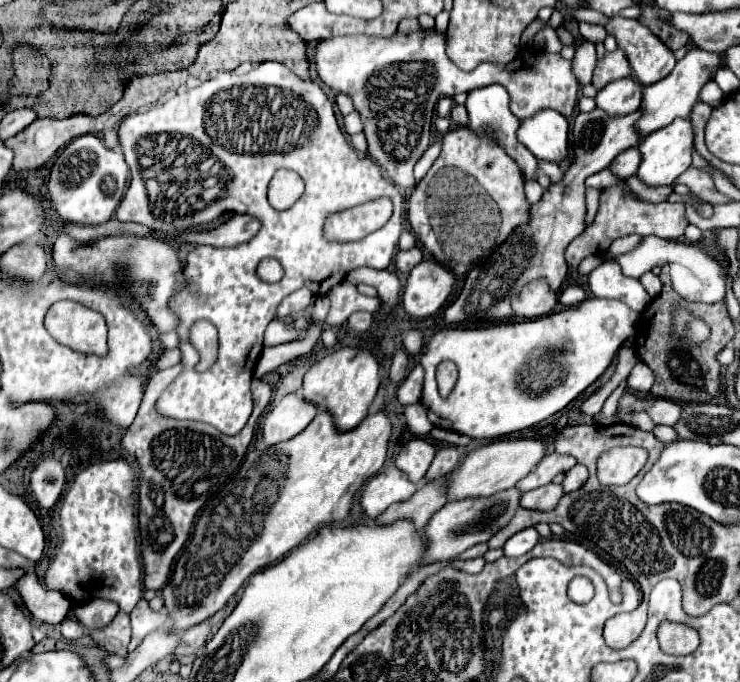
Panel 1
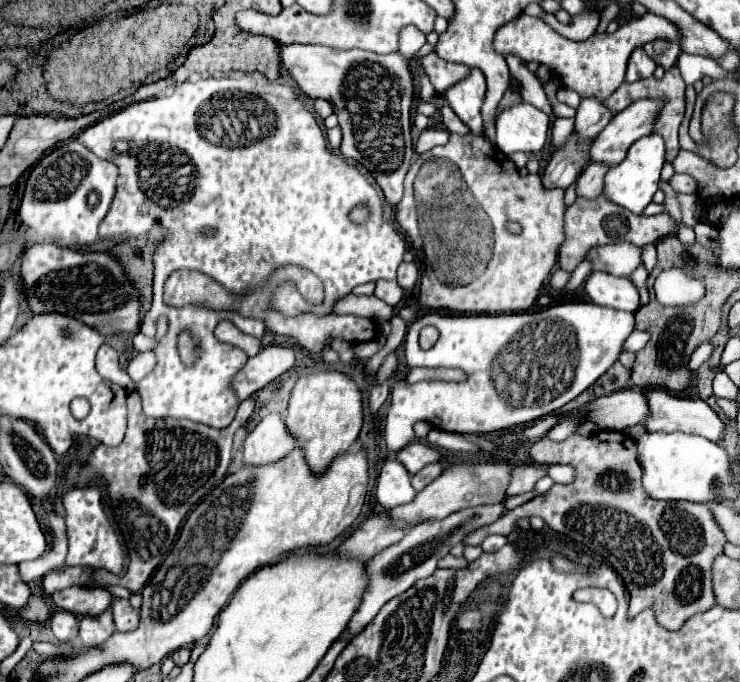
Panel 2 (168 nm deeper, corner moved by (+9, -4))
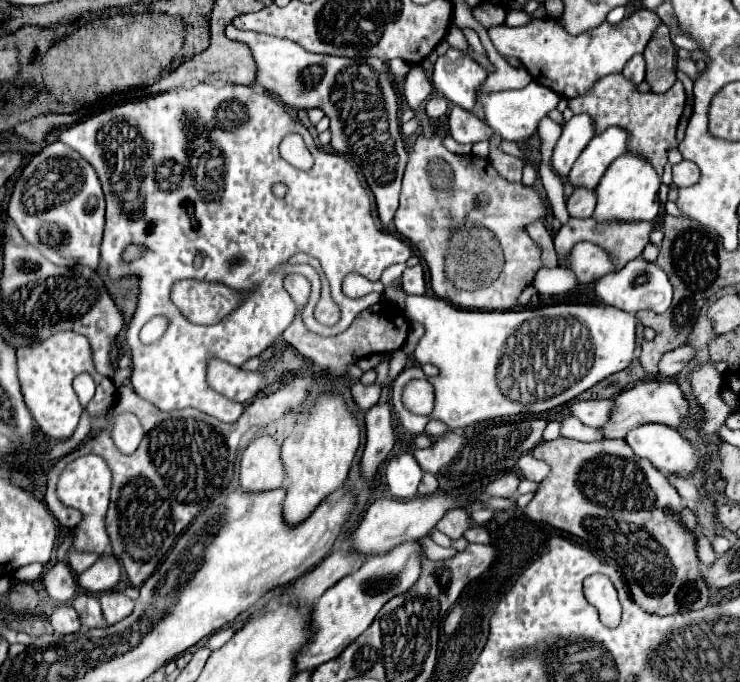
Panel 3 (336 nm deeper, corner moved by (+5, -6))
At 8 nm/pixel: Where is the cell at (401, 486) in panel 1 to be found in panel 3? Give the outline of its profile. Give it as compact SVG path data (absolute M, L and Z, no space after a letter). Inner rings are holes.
M412 453L394 455L386 465L386 481L388 481L390 493L396 499L416 497L416 489L418 489L422 475L424 473Z

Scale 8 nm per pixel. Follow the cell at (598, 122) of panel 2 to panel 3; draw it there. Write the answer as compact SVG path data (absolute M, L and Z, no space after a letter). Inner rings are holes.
M574 115L568 123L562 127L562 135L552 151L552 167L560 177L566 177L578 159L578 155L584 151L584 147L594 137L592 119L588 115Z

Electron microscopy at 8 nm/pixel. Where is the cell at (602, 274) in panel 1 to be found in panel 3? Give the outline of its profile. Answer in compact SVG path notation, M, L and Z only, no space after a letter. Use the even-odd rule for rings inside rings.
M636 257L626 263L618 273L608 273L596 283L596 295L602 303L612 305L616 309L636 313L640 309L648 309L654 313L664 313L672 303L672 283L668 281L668 275L652 261L646 261L644 257Z

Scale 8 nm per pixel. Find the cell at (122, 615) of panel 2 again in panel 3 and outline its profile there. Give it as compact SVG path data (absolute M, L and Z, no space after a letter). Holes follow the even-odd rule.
M122 591L102 593L100 603L102 603L102 615L104 615L108 625L124 619L126 615L130 615L132 607L134 607L134 601L130 597L126 597Z

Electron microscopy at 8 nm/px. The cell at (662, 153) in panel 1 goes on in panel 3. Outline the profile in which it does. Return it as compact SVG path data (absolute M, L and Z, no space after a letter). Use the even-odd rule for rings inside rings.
M626 153L618 157L604 173L596 187L596 209L592 219L598 223L610 223L610 221L654 221L660 213L660 177L656 177L656 171L650 163L646 163L640 155Z

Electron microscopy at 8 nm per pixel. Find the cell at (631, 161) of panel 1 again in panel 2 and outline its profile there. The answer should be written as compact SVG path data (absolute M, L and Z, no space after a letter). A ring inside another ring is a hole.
M590 163L578 179L578 195L596 199L604 191L604 175L610 171L610 165Z

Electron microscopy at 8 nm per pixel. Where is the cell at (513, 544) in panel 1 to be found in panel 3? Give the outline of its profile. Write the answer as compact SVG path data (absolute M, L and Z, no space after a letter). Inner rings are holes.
M468 527L464 531L464 539L468 539L470 543L484 543L488 545L490 543L490 533L484 529L484 527Z

